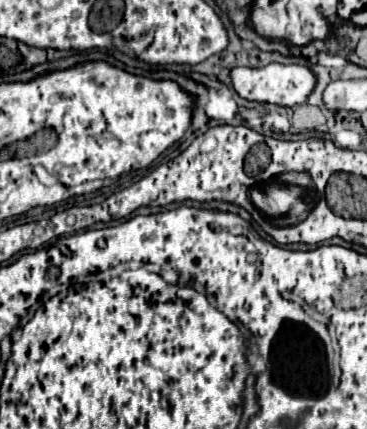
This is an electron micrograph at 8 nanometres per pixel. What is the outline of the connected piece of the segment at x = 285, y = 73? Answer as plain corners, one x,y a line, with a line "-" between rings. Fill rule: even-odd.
277,64
277,68
265,68
265,74
251,74
251,84
239,84
235,90
245,100
295,106
311,96
315,82
309,66

